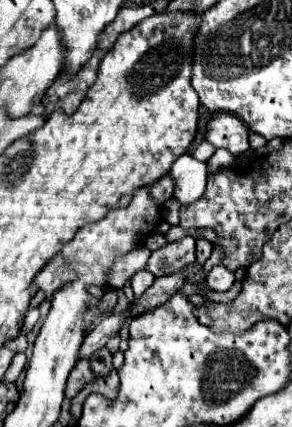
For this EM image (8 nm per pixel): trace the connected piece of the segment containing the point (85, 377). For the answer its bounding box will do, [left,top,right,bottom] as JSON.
[66,359,96,397]

